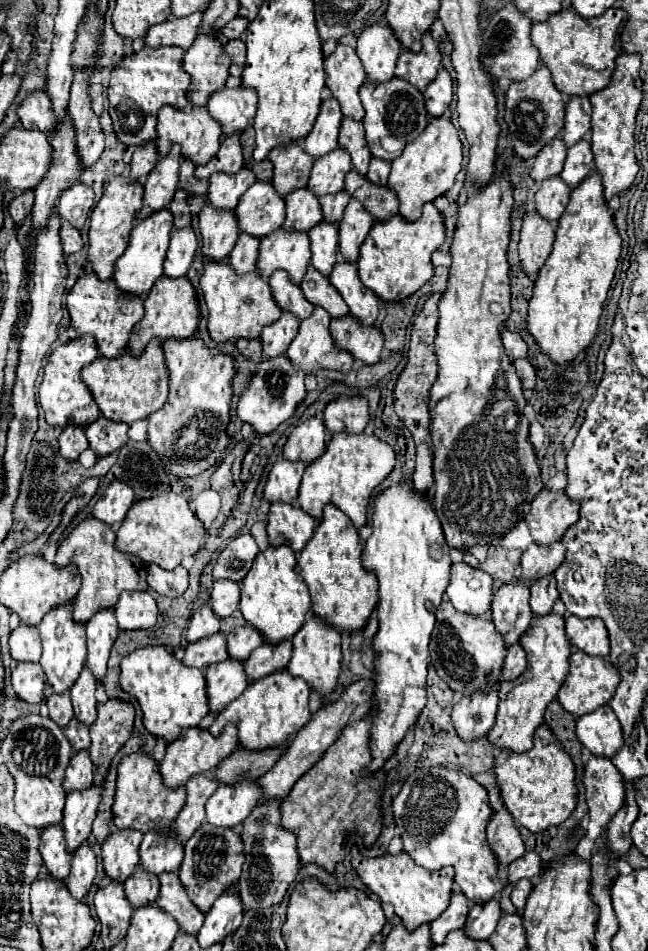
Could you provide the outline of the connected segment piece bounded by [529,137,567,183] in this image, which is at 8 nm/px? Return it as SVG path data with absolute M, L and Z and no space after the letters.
M555 137L549 145L545 145L541 149L541 153L533 159L533 169L531 169L531 179L535 183L541 183L543 179L549 179L553 175L559 175L561 169L563 169L563 163L565 163L565 155L567 155L567 149L565 149L565 143Z

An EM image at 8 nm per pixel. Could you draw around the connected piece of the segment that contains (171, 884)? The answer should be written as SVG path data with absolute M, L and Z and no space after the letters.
M177 873L159 875L159 883L161 883L161 889L155 903L161 905L163 911L169 913L179 923L181 933L197 935L197 931L203 925L203 913L187 897L185 887L181 885Z

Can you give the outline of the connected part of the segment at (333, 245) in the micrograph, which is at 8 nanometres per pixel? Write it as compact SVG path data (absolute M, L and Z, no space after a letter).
M319 223L309 231L311 239L311 265L321 273L329 275L333 265L337 263L337 225L335 223Z

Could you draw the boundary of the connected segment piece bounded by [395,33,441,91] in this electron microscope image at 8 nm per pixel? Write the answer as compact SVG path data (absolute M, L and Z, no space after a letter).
M425 33L421 41L423 41L423 49L419 53L403 51L399 55L395 77L401 77L407 83L413 83L419 91L425 91L425 87L435 79L437 71L441 69L441 53L431 33Z

